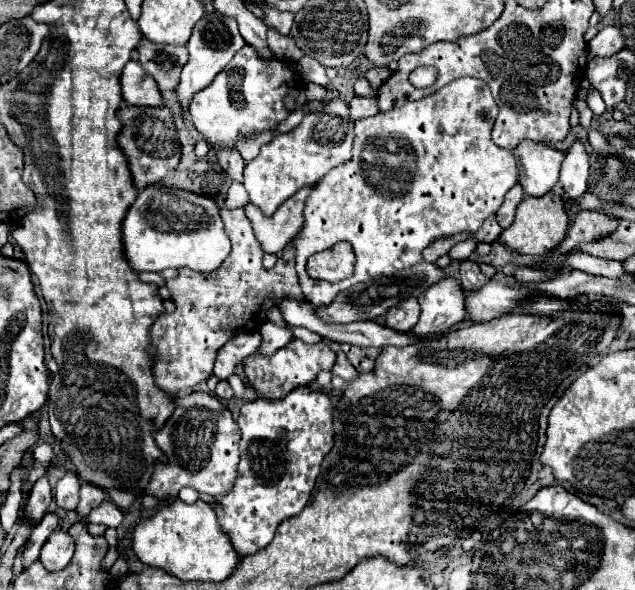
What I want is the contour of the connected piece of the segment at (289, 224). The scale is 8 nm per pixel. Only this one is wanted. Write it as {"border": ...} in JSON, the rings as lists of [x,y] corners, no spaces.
{"border":[[[302,188],[302,192],[296,192],[278,208],[278,212],[274,212],[274,216],[264,216],[254,204],[248,204],[244,208],[248,220],[252,222],[256,240],[266,254],[284,250],[284,246],[302,228],[302,204],[306,200],[306,194],[310,194],[310,188]]]}

